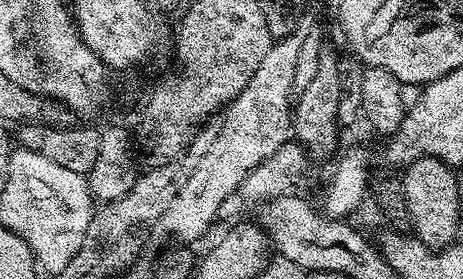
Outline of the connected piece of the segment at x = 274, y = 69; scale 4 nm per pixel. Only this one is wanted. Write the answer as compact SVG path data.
M298 28L286 38L278 38L273 47L263 56L255 76L247 80L247 88L230 102L223 114L221 131L215 144L199 160L191 178L179 189L167 210L153 223L152 241L173 244L194 244L209 230L212 222L218 221L219 204L239 188L252 170L259 168L267 156L274 154L284 142L290 141L291 126L285 122L257 122L257 114L285 114L291 110L291 99L294 97L293 81L295 80L295 63L299 61L299 52L305 39L306 31Z

